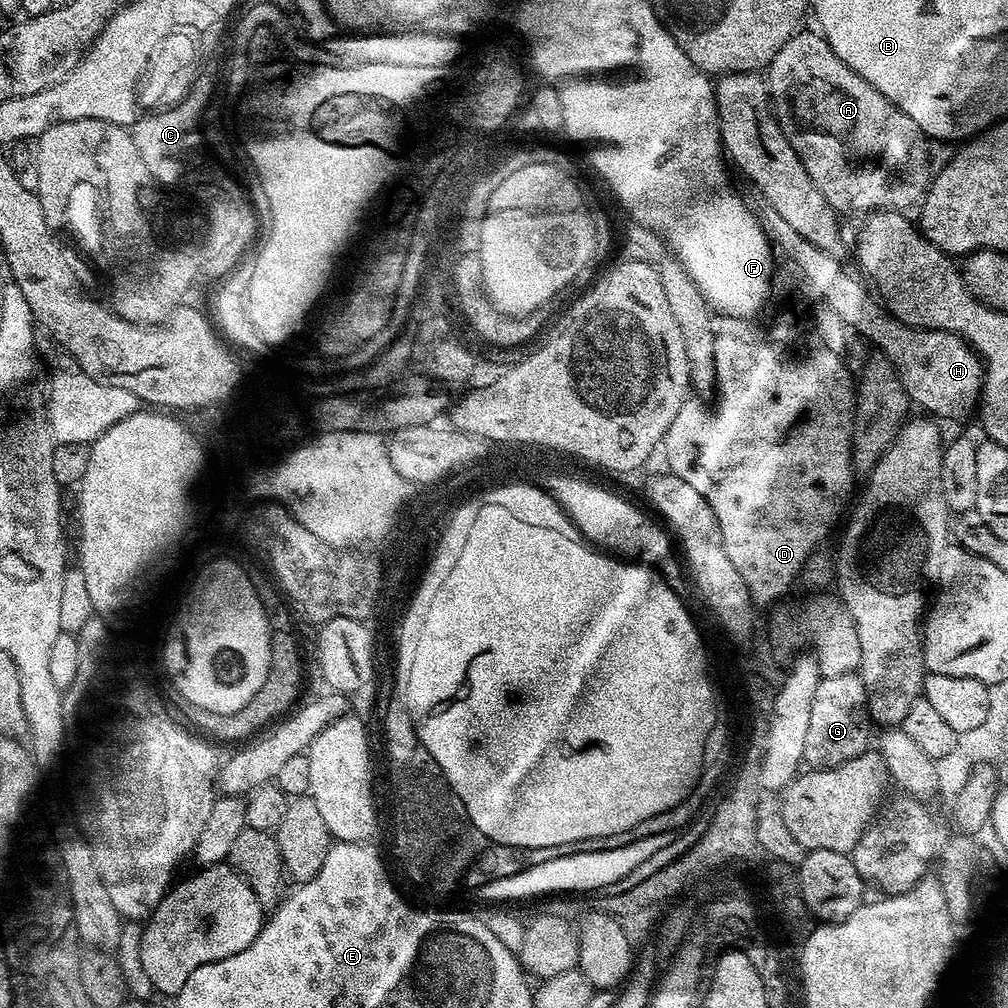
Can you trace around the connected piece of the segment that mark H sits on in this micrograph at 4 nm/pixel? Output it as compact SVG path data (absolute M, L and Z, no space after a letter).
M763 196L755 199L755 206L762 210L766 222L778 232L782 244L793 261L801 267L812 282L825 306L832 308L853 333L870 342L877 342L893 359L902 372L909 393L916 396L936 416L945 416L956 424L976 424L982 420L982 407L991 383L991 369L986 354L960 332L961 329L946 327L909 326L896 319L870 290L858 287L858 282L844 275L829 255L824 255L798 237L794 226L778 214L777 210Z

